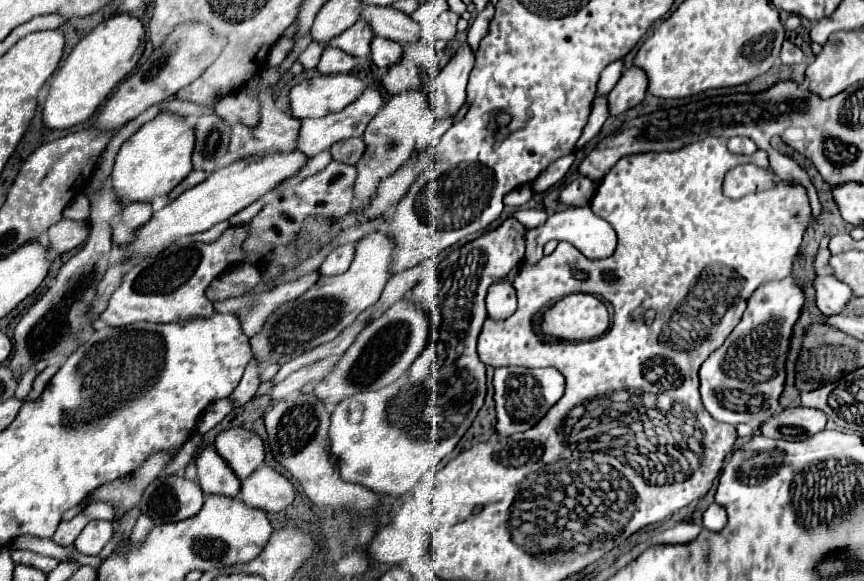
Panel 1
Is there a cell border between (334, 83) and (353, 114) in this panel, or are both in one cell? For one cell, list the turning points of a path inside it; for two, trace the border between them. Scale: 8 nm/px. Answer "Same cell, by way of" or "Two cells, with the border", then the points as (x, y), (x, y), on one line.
Two cells, with the border (301, 121), (309, 118), (322, 118), (330, 113), (340, 112), (345, 106), (357, 100), (366, 85)

